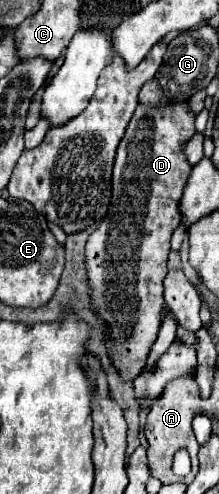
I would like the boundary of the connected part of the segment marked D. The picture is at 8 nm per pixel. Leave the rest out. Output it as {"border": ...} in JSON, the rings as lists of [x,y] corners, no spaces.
{"border":[[[186,102],[172,106],[138,106],[120,146],[116,148],[114,168],[112,168],[112,202],[108,206],[108,214],[104,222],[90,234],[86,242],[86,270],[88,270],[88,296],[92,310],[106,324],[108,330],[108,358],[112,366],[120,372],[120,376],[130,382],[134,380],[146,366],[152,344],[156,342],[162,306],[164,306],[164,286],[162,280],[166,276],[166,260],[170,254],[170,238],[172,232],[180,226],[178,204],[190,174],[188,160],[184,158],[184,142],[194,134],[194,114],[188,112]]]}

